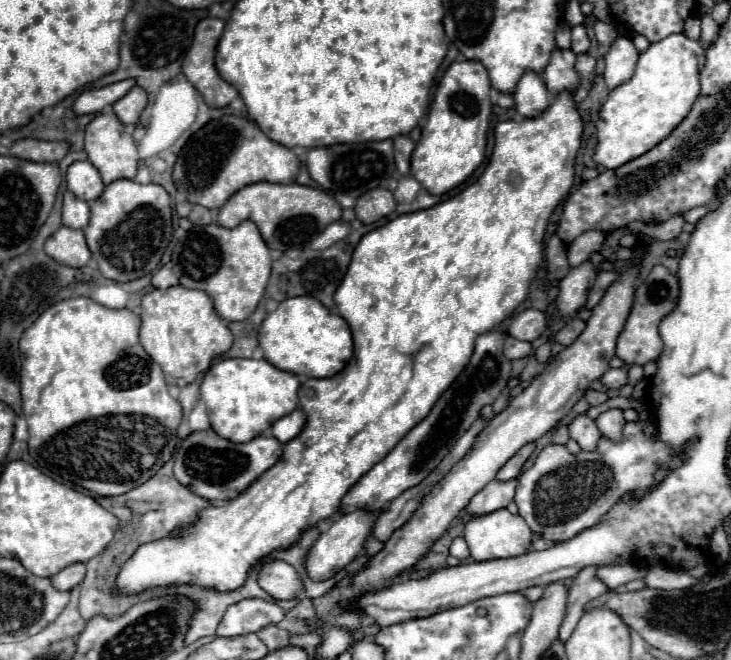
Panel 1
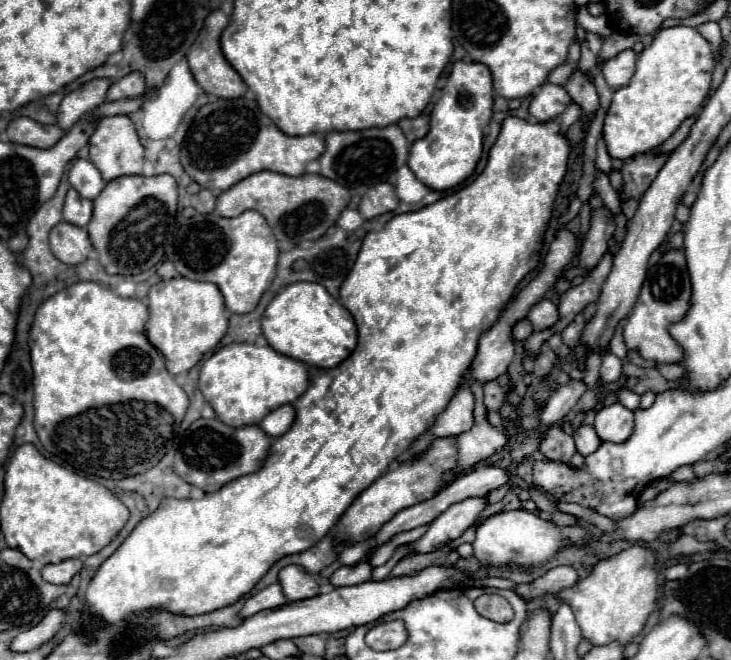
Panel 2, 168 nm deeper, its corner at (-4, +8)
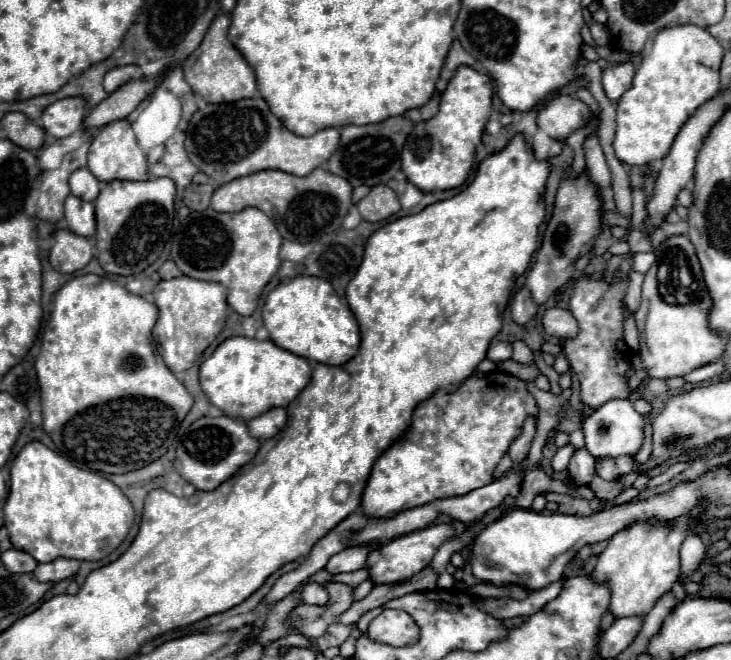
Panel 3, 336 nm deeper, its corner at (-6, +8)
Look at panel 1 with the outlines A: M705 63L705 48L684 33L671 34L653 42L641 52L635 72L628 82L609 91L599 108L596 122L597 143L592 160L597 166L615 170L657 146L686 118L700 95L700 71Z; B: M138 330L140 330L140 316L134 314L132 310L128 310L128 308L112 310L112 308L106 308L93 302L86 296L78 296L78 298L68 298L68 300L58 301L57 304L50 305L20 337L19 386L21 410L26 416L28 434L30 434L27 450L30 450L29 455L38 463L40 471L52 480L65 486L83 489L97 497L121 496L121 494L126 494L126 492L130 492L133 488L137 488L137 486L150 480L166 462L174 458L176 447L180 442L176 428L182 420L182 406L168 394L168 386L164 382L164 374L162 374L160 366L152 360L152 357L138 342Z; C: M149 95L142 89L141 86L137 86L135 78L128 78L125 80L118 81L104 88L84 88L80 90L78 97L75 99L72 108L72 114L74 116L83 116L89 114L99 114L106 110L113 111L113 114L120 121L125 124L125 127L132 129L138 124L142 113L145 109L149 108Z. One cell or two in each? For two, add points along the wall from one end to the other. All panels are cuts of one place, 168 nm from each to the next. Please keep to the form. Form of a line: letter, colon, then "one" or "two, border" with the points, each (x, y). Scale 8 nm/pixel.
A: one
B: one
C: two, border (136, 85), (120, 97), (109, 109)

